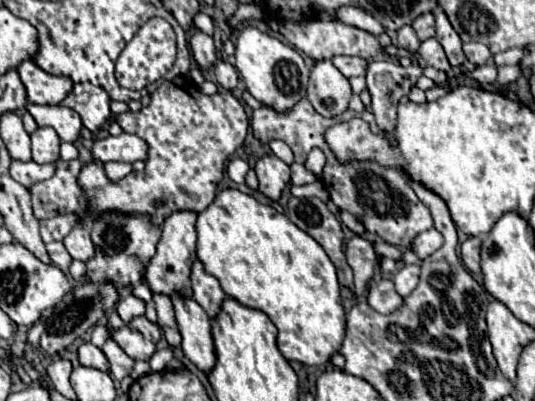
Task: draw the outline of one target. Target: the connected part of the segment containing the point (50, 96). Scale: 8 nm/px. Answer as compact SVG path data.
M24 61L18 67L20 79L28 91L28 101L38 105L60 105L72 91L70 77L56 77L42 71L34 61Z

